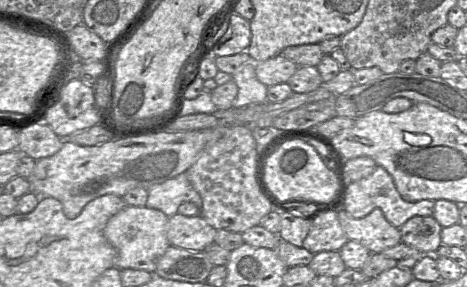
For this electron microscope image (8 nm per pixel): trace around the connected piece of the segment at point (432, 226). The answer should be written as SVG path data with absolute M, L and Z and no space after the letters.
M414 216L399 228L401 242L424 255L435 255L442 244L442 228L433 216Z

